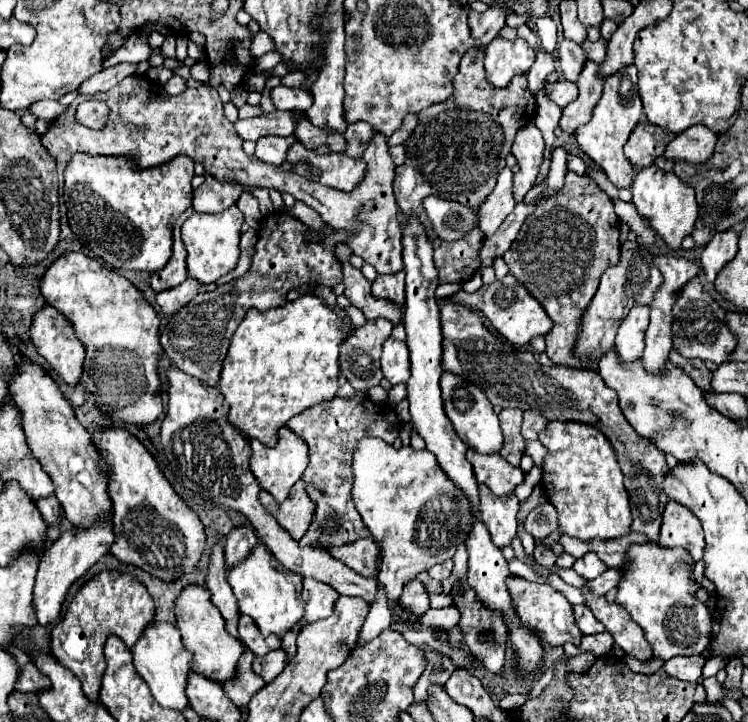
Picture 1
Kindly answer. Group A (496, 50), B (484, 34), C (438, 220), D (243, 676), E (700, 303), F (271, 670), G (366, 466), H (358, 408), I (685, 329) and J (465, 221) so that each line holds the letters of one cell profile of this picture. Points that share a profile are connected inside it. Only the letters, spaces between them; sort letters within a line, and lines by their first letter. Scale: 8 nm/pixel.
A
B
C J
D
E I
F
G
H

